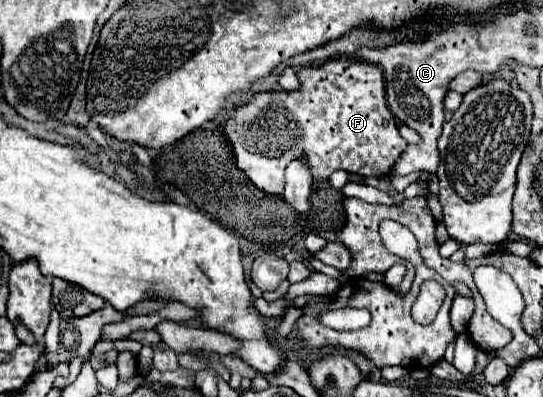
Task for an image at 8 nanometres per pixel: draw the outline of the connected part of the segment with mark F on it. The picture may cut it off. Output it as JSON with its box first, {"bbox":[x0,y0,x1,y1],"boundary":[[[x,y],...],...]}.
{"bbox":[220,58,406,196],"boundary":[[[332,58],[332,60],[326,60],[322,66],[318,68],[302,68],[298,72],[298,80],[300,80],[300,88],[298,90],[292,90],[292,92],[256,92],[252,94],[252,98],[246,102],[246,104],[238,104],[234,106],[234,112],[228,114],[228,118],[224,118],[220,122],[220,130],[222,134],[226,136],[226,140],[230,142],[232,150],[234,150],[234,158],[236,158],[236,166],[246,172],[246,176],[250,178],[250,182],[254,186],[258,186],[260,190],[268,192],[268,194],[274,194],[274,196],[280,196],[284,192],[284,168],[288,166],[288,162],[296,160],[296,158],[304,158],[308,168],[310,168],[310,174],[312,174],[312,180],[318,182],[318,180],[328,180],[330,174],[334,170],[346,170],[348,174],[360,174],[360,176],[374,176],[374,178],[384,178],[390,174],[390,168],[396,164],[396,160],[400,158],[400,154],[406,150],[406,142],[402,140],[400,132],[398,132],[398,124],[386,104],[386,96],[384,96],[384,74],[382,74],[382,68],[370,64],[370,62],[364,62],[364,60],[354,60],[354,58]]]}

